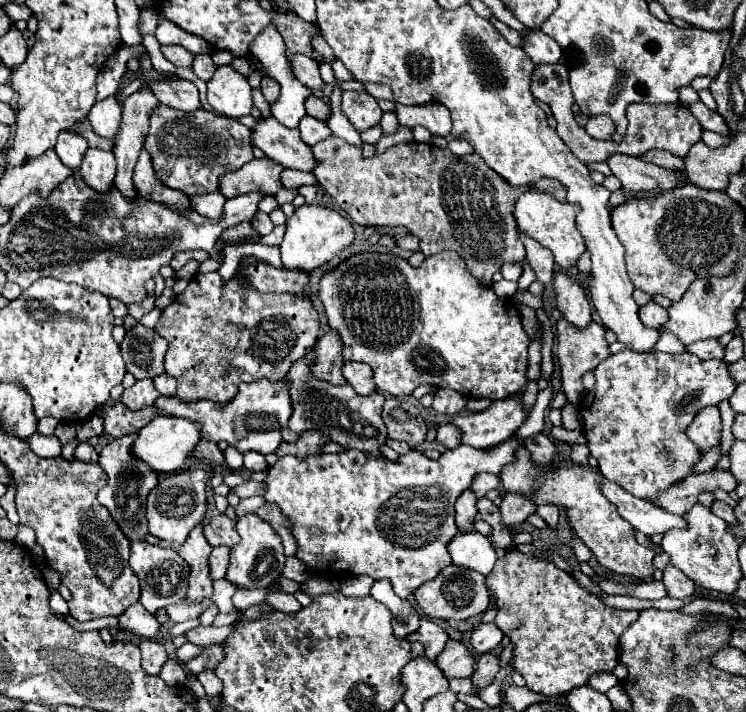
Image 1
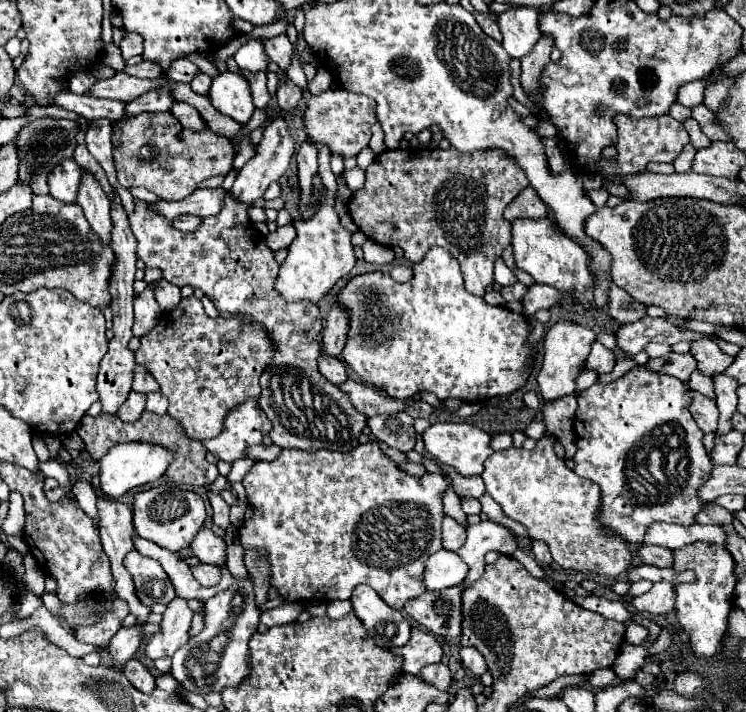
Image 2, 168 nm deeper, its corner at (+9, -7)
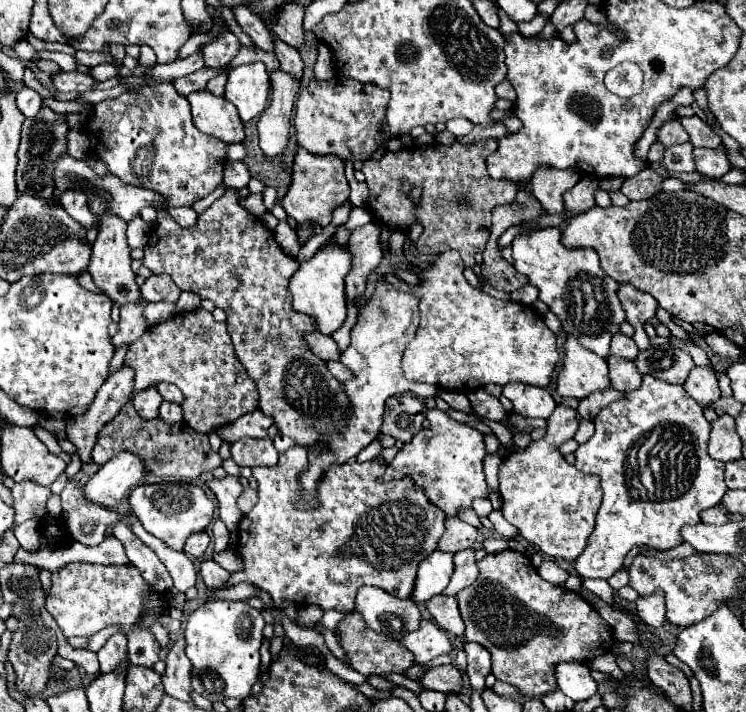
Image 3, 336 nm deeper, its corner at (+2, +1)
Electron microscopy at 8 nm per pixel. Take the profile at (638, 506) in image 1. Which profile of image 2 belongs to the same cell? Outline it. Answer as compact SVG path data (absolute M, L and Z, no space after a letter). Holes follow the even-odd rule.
M656 522L646 532L646 544L666 546L670 550L684 548L694 542L706 542L706 544L718 544L726 546L726 530L722 526L678 526L678 524L662 524Z

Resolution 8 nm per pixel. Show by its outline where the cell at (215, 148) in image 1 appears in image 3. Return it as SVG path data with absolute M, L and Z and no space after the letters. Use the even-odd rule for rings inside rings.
M171 82L151 86L139 94L121 94L113 100L103 100L95 106L93 116L85 124L85 134L91 140L91 154L105 160L111 174L119 176L125 184L151 188L165 194L173 206L191 206L195 200L205 198L223 182L223 166L227 162L227 144L201 134L191 120L189 102L179 96Z

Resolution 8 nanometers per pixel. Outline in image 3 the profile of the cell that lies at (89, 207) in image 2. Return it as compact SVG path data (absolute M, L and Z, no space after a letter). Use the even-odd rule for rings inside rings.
M105 214L105 218L99 218L99 234L93 244L93 254L91 254L91 264L89 264L89 274L93 276L93 282L117 304L123 306L127 302L135 302L141 298L139 286L135 284L135 272L131 270L131 256L129 256L129 246L125 238L125 228L127 222L121 222L117 214Z

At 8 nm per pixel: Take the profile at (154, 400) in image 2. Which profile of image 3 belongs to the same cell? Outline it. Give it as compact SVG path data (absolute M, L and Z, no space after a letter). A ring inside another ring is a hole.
M163 400L163 404L159 406L159 418L165 420L165 422L169 422L169 424L181 422L181 420L183 420L183 418L181 418L181 406Z

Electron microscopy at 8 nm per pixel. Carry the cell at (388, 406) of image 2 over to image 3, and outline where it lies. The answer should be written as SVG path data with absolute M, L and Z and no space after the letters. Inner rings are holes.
M329 362L327 368L329 368L329 372L331 372L339 382L349 382L351 374L349 374L349 370L345 370L345 366L341 366L341 362Z

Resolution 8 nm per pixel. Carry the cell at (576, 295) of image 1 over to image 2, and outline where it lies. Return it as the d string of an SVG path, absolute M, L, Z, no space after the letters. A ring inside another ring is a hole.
M560 320L556 322L544 336L544 364L538 374L538 388L544 402L554 402L562 396L568 396L576 390L576 378L582 374L586 366L586 358L590 354L590 346L596 340L594 330L576 326L574 322Z

